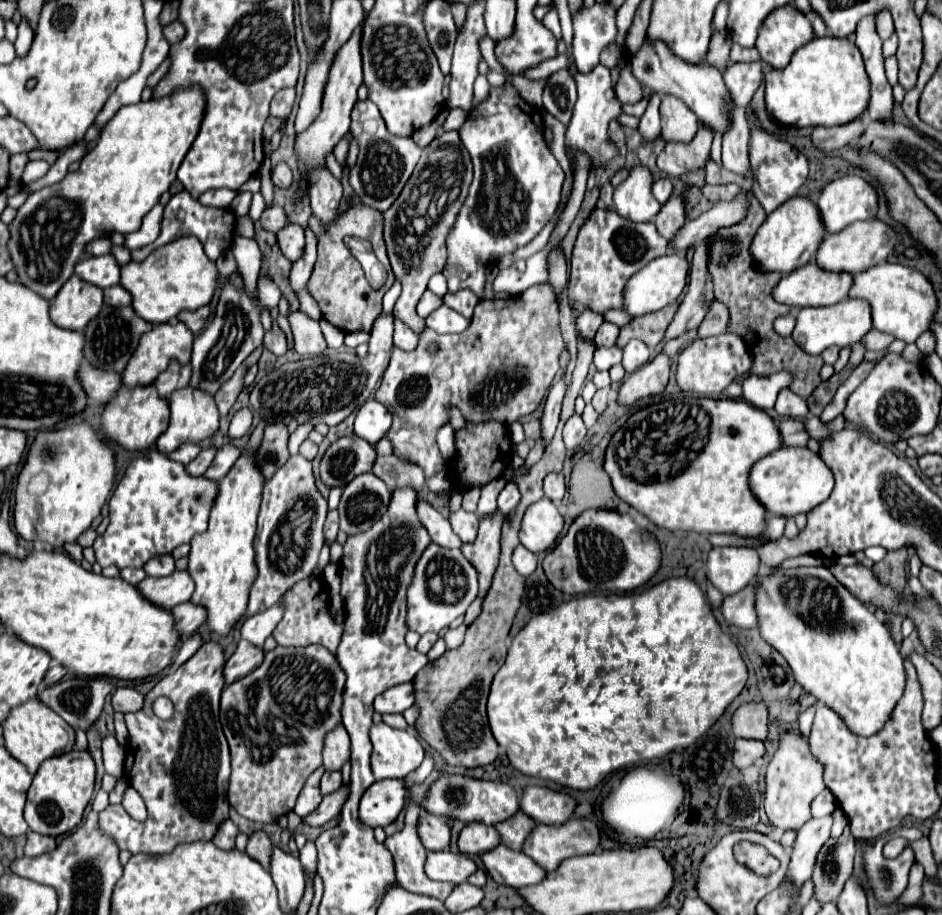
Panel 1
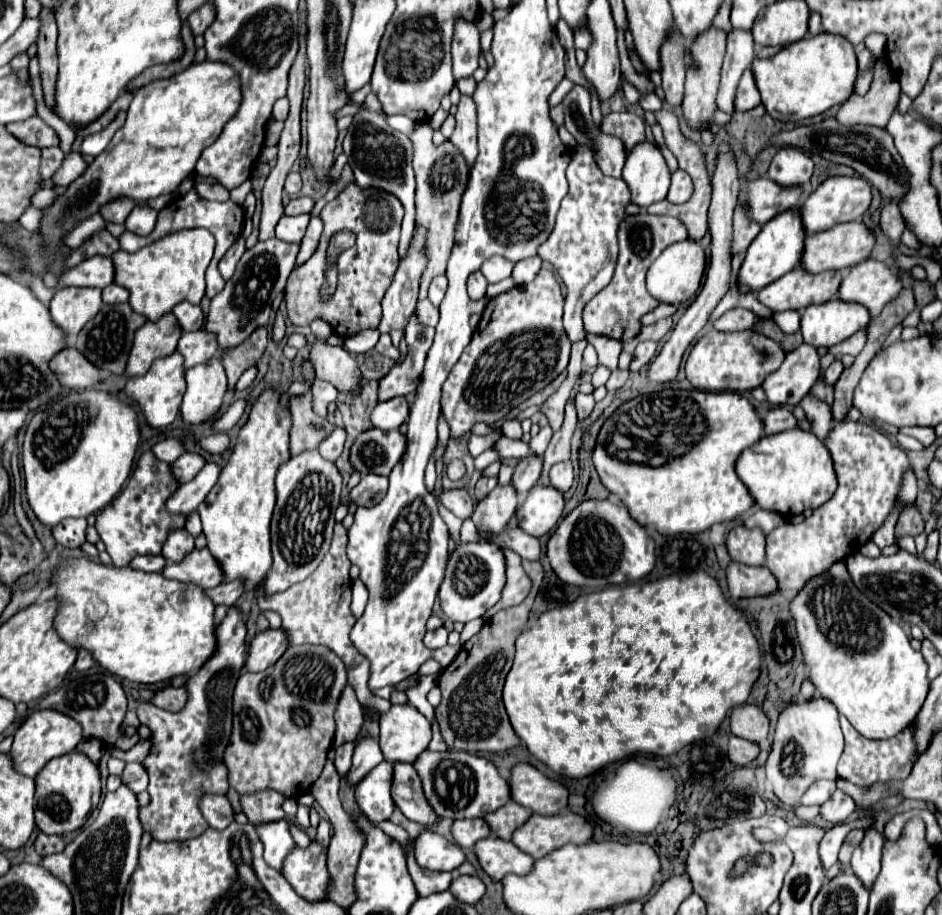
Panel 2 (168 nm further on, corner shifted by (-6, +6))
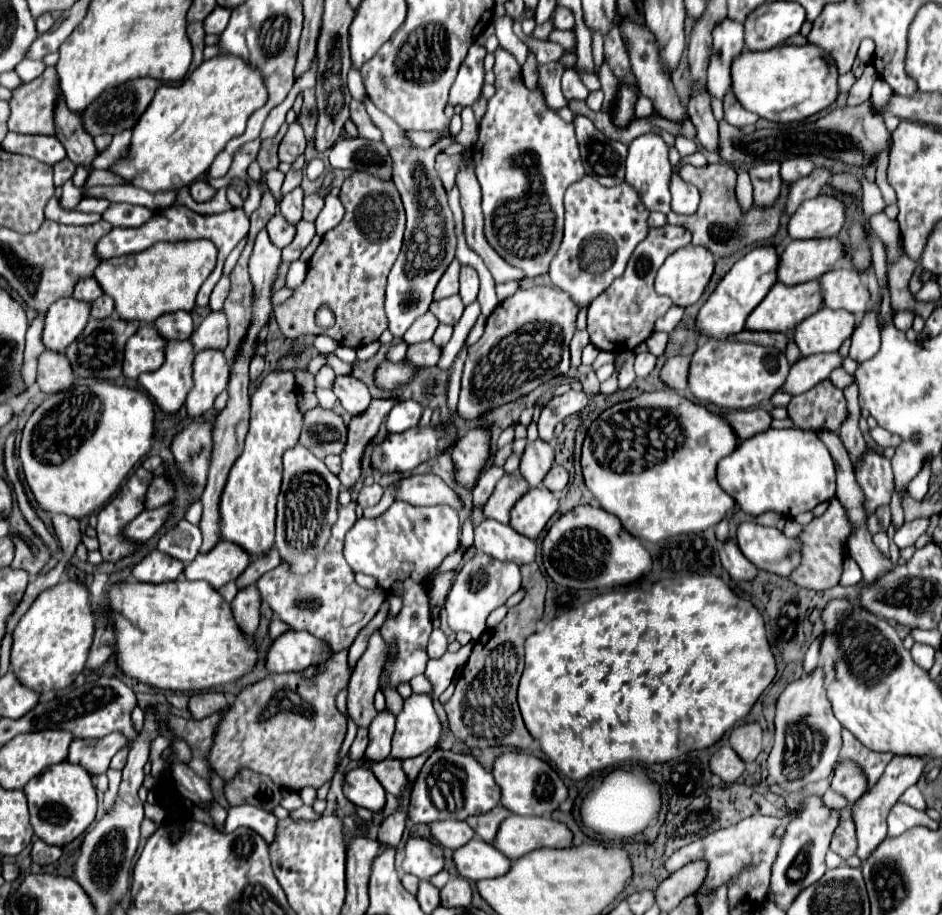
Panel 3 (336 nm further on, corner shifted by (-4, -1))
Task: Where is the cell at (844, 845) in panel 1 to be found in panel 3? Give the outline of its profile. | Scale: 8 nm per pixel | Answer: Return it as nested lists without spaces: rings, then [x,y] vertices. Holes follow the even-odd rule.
[[[842,820],[832,836],[830,850],[834,850],[842,860],[848,860],[852,854],[856,854],[856,828],[854,820]]]

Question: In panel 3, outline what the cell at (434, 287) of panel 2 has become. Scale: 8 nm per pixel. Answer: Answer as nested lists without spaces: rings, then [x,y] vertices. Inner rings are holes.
[[[456,294],[456,296],[444,298],[444,300],[434,300],[430,304],[430,312],[438,318],[438,322],[454,326],[460,320],[462,312],[464,312],[464,304],[462,304],[460,296]]]

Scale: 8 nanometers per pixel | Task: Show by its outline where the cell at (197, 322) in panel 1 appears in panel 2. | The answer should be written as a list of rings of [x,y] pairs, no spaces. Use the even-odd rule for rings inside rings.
[[[182,301],[172,309],[172,313],[176,315],[176,319],[184,331],[198,331],[204,327],[204,311],[200,305]]]

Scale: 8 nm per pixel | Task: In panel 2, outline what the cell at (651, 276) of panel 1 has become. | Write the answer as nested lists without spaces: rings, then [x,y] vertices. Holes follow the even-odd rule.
[[[680,241],[664,249],[664,253],[650,265],[648,275],[646,275],[646,287],[650,295],[654,295],[656,301],[660,303],[670,303],[670,305],[680,305],[688,299],[694,297],[694,293],[700,287],[700,279],[706,267],[706,255],[704,249],[696,241]]]

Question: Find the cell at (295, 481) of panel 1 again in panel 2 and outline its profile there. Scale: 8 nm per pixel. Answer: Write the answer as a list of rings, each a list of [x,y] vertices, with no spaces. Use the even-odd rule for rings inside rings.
[[[302,451],[290,457],[276,475],[276,507],[272,513],[272,557],[274,565],[266,575],[264,595],[280,593],[304,581],[324,559],[332,539],[334,511],[340,503],[342,477],[336,465],[318,451]]]

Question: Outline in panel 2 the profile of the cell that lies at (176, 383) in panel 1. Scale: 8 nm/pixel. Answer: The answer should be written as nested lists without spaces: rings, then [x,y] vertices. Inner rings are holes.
[[[206,331],[184,333],[178,341],[176,351],[184,357],[184,369],[188,371],[188,369],[202,365],[202,363],[210,361],[212,357],[216,357],[214,337],[210,337],[210,333],[206,333]]]

